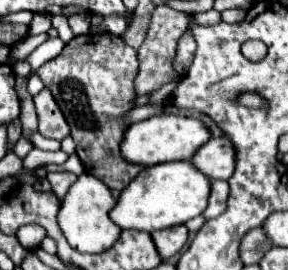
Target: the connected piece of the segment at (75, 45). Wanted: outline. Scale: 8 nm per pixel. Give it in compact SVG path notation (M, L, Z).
M84 34L84 36L74 36L54 60L46 62L36 72L42 78L42 82L46 84L46 88L50 88L50 92L54 94L54 100L60 106L60 110L72 130L70 136L76 142L76 154L80 156L84 170L88 174L100 178L110 190L120 190L120 192L130 184L132 178L136 178L136 174L140 170L144 170L144 166L124 160L120 154L120 142L124 138L124 132L128 130L128 126L124 124L124 116L134 108L134 98L136 98L136 90L134 90L134 78L138 74L138 56L136 54L138 52L132 46L128 46L120 36Z

